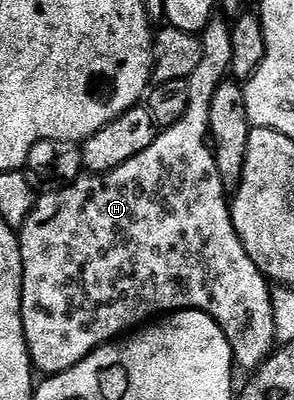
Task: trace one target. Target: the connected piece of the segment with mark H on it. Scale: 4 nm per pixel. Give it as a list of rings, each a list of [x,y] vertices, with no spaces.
[[[214,20],[204,29],[200,43],[202,44],[202,61],[186,80],[188,83],[186,116],[182,116],[182,120],[178,120],[178,124],[161,129],[157,133],[154,144],[150,144],[150,148],[146,148],[146,152],[138,152],[138,156],[134,156],[134,160],[126,160],[126,164],[114,168],[103,177],[81,176],[74,182],[56,188],[60,190],[52,190],[49,194],[42,195],[41,198],[39,195],[33,201],[32,211],[26,216],[23,226],[19,227],[18,237],[22,252],[22,268],[24,269],[24,287],[22,288],[24,335],[28,341],[28,355],[32,358],[32,365],[39,373],[41,370],[41,375],[51,376],[66,372],[77,366],[82,360],[86,360],[86,356],[93,354],[100,346],[117,341],[121,336],[143,327],[145,323],[157,316],[167,316],[178,310],[201,310],[209,314],[218,324],[218,328],[222,328],[222,332],[230,344],[233,363],[239,369],[241,366],[242,369],[248,370],[247,372],[259,370],[260,365],[266,360],[264,346],[275,347],[277,345],[270,283],[254,264],[254,260],[250,260],[250,256],[234,228],[230,202],[226,197],[222,180],[218,176],[216,158],[212,154],[209,142],[210,100],[214,100],[214,92],[218,92],[218,88],[229,77],[232,69],[232,32],[229,23],[224,20]]]

